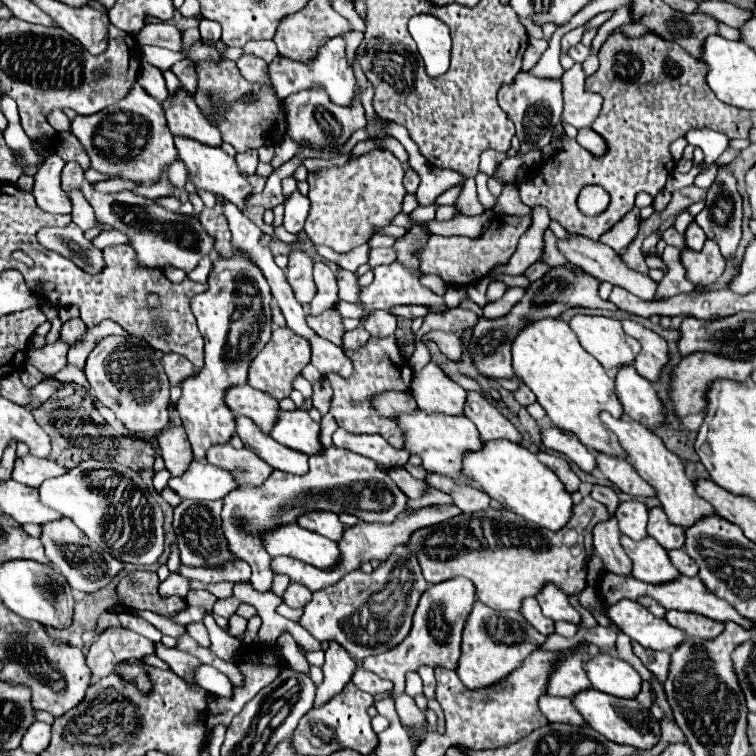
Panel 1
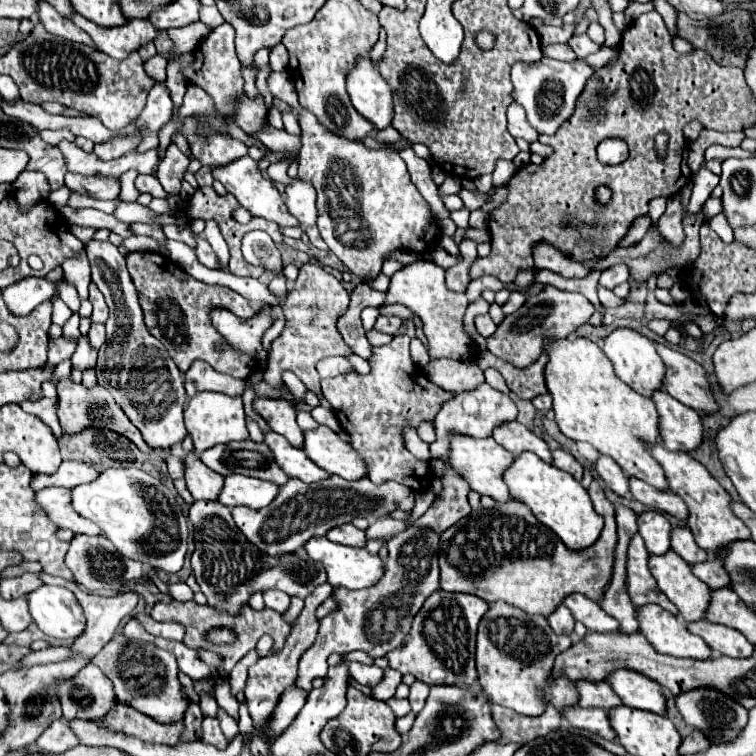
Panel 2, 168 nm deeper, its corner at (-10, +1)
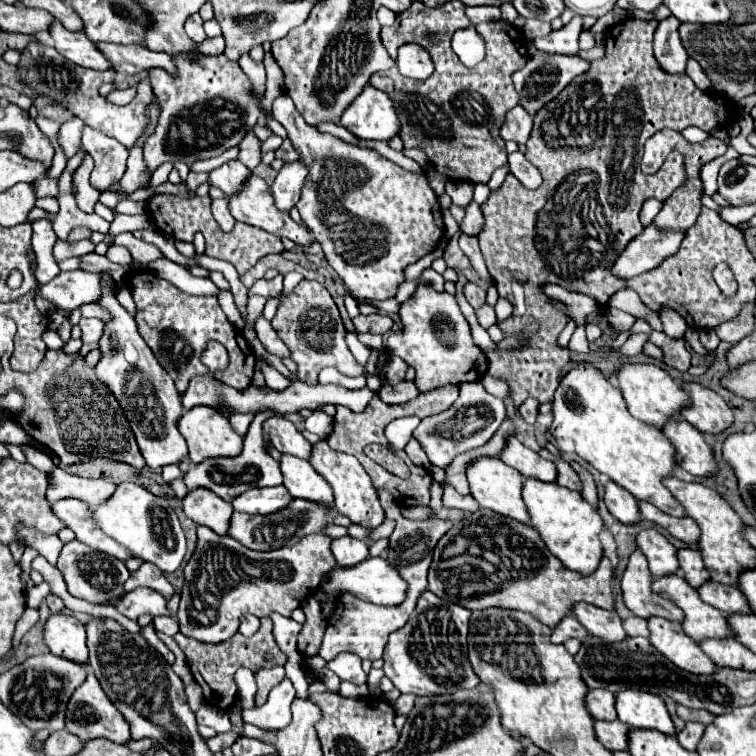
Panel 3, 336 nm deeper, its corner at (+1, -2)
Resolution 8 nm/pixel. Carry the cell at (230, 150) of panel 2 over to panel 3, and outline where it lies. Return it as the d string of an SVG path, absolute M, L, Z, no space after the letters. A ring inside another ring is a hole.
M232 159L232 161L216 167L214 171L210 171L208 181L210 181L210 185L222 189L226 195L234 195L240 191L242 183L246 181L248 175L250 175L250 171L238 159Z

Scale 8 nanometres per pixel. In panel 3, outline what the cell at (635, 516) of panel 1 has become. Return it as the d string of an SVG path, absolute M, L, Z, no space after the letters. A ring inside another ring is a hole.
M642 529L636 537L636 543L644 557L648 559L650 571L654 577L670 575L678 571L678 561L676 561L676 547L656 529Z

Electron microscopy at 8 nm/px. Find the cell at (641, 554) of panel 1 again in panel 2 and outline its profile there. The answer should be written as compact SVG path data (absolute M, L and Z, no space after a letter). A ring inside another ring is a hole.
M675 552L663 554L663 558L651 556L649 568L659 584L659 590L679 608L685 622L697 622L707 616L711 590L707 590L705 582L693 576L691 566Z

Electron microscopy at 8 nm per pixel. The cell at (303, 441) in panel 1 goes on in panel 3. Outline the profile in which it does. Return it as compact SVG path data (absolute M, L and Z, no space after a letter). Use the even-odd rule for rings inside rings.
M322 439L312 445L312 457L308 461L316 469L316 473L320 473L330 483L330 487L334 491L334 505L336 505L334 509L340 515L346 515L354 523L364 525L364 527L372 527L372 529L384 521L384 509L380 507L378 493L372 487L372 481L370 481L368 473L364 471L364 467L360 465L360 461L356 461L356 457L352 457L348 453L336 453Z

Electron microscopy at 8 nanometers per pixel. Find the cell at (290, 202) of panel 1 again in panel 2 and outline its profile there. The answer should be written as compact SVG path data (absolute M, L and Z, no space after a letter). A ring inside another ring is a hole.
M299 178L291 180L287 186L285 186L285 206L289 210L289 214L293 214L299 222L301 222L301 228L309 228L315 224L317 220L317 208L315 208L315 188L309 184L309 182L303 182Z

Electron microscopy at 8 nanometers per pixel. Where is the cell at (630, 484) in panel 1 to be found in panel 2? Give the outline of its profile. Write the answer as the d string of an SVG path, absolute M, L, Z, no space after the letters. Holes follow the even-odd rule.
M629 478L629 484L631 484L631 494L637 502L641 502L641 504L657 510L657 512L671 514L679 520L689 518L689 508L677 494L655 490L653 486L645 484L643 480L635 480L635 478Z

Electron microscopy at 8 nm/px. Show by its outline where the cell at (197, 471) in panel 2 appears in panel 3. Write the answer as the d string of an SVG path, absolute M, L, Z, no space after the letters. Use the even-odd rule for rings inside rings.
M192 489L182 499L184 513L198 525L206 525L216 533L224 535L228 531L228 521L232 515L232 505L220 501L210 489Z

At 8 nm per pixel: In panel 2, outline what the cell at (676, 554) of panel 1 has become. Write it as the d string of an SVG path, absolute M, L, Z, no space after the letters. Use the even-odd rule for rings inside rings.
M709 558L707 562L701 562L699 566L693 566L693 574L703 580L711 590L717 588L725 588L731 584L731 578L727 574L727 570L723 568L723 564L715 558Z

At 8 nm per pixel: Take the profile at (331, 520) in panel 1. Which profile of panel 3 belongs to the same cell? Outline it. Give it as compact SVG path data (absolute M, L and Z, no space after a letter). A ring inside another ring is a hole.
M346 535L346 537L332 541L332 553L334 553L338 565L342 565L342 567L356 565L368 557L368 545L360 539Z

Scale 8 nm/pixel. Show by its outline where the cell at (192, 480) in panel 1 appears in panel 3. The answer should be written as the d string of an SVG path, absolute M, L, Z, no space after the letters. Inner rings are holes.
M284 485L272 489L248 489L240 497L232 499L232 509L244 513L268 515L278 509L284 509L290 503L290 499L292 495L286 491Z

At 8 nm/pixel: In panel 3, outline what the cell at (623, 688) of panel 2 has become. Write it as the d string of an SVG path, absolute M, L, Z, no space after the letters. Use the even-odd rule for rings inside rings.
M622 689L616 693L618 719L634 729L656 729L674 735L674 723L666 711L664 701L654 693L638 689Z

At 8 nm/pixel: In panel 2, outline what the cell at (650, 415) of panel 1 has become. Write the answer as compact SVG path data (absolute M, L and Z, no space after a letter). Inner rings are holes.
M665 390L653 394L661 418L661 442L671 452L695 452L703 442L703 424L699 412L683 406Z

